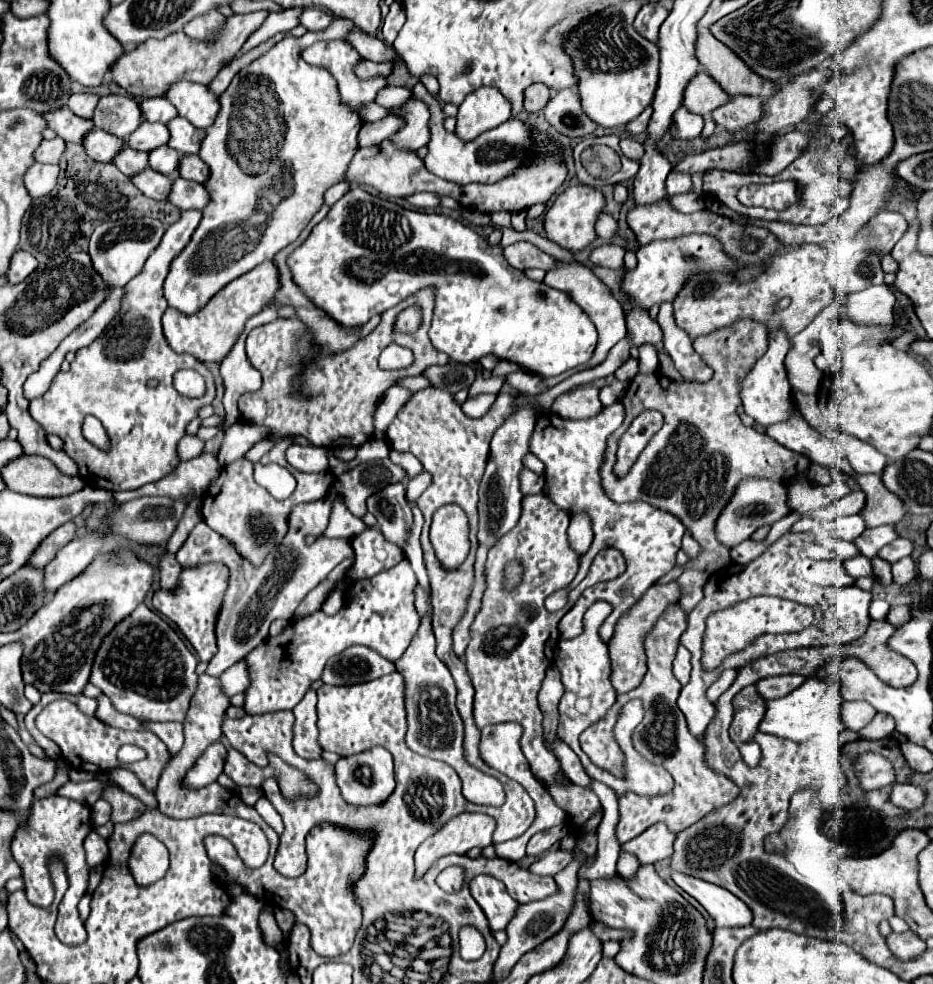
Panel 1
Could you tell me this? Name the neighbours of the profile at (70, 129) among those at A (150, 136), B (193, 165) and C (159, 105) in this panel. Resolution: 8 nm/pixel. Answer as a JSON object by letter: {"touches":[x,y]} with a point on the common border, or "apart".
{"A":"apart","B":"apart","C":"apart"}

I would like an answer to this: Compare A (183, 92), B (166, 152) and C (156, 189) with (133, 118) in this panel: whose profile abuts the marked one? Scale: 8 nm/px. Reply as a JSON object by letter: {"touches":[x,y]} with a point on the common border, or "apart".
{"A":"apart","B":"apart","C":"apart"}

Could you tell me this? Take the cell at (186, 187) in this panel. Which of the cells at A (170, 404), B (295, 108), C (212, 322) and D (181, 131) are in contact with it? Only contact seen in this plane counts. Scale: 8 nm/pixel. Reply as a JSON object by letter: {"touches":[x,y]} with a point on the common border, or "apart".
{"A":{"touches":[191,209]},"B":{"touches":[209,194]},"C":"apart","D":"apart"}

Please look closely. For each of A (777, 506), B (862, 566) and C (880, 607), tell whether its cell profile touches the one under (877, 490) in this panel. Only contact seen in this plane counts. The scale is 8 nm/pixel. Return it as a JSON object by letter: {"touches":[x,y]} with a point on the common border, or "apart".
{"A":"apart","B":"apart","C":"apart"}

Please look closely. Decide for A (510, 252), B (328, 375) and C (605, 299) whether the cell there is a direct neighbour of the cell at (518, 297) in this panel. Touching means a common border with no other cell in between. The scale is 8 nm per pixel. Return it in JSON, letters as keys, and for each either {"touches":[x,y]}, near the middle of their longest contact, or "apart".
{"A":{"touches":[509,263]},"B":{"touches":[413,294]},"C":{"touches":[583,310]}}

